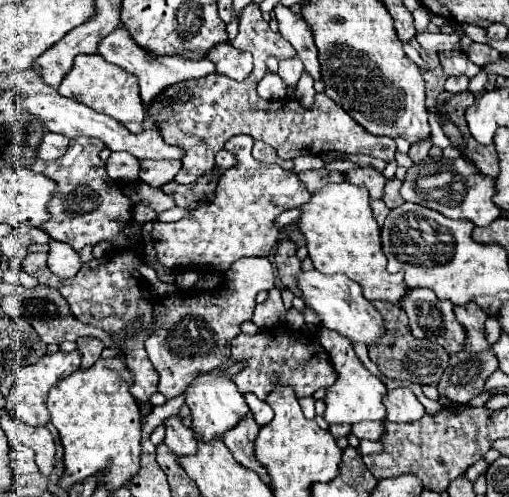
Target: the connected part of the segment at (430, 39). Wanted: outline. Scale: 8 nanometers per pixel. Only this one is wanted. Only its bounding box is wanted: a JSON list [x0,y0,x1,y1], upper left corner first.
[415,31,459,53]

